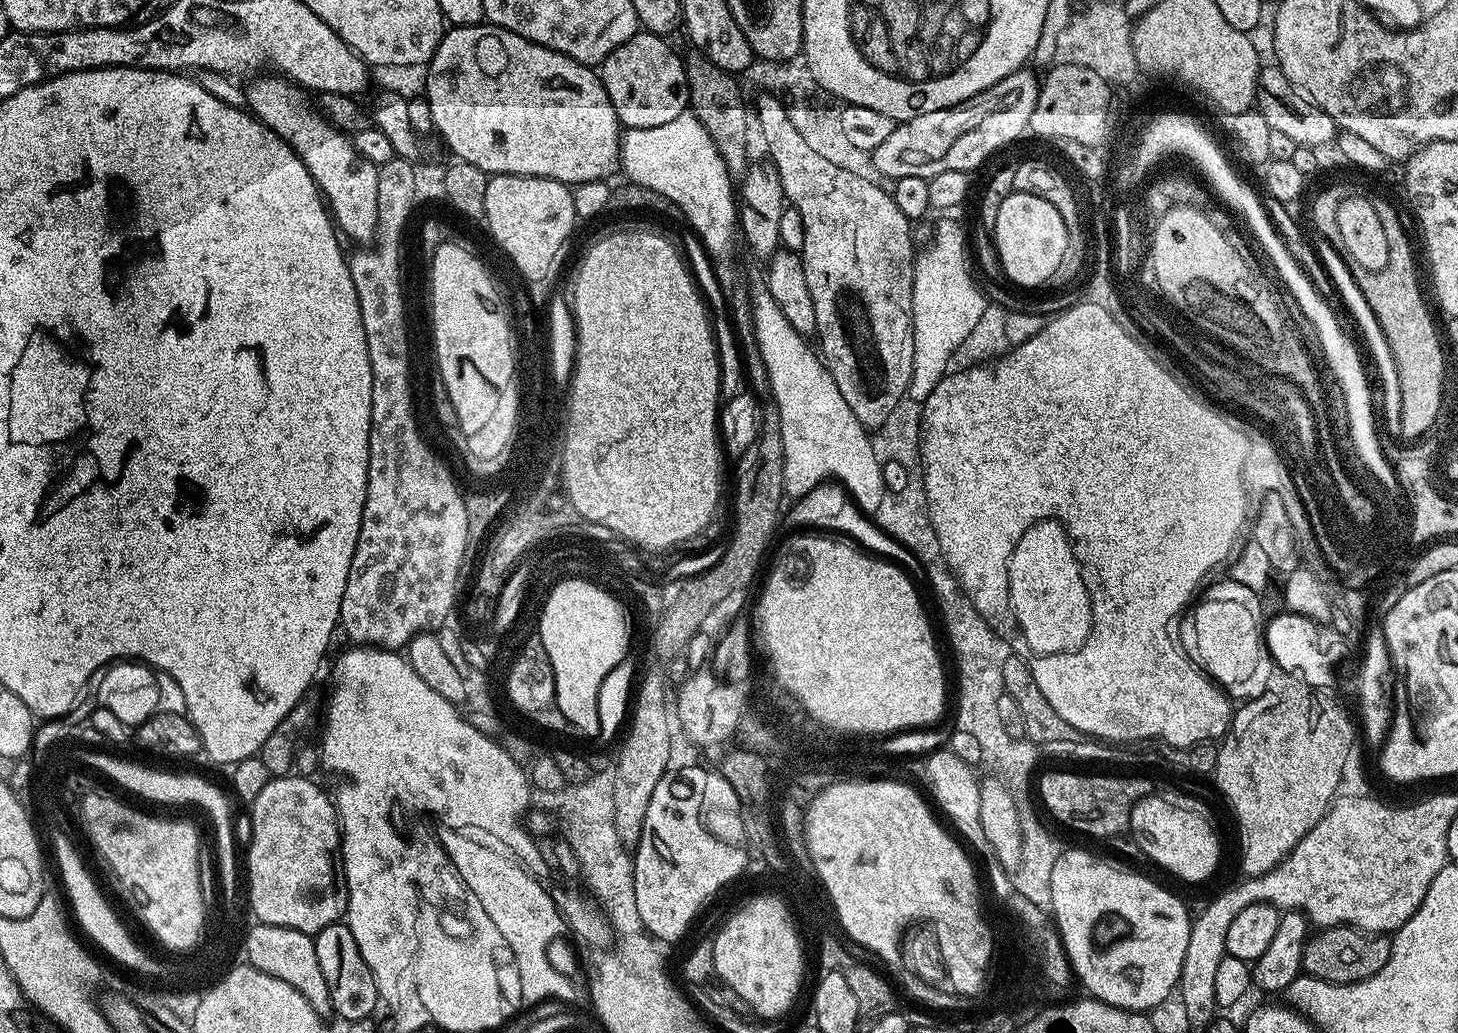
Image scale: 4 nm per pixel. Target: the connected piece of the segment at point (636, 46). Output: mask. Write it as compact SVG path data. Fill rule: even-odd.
M640 30L599 65L600 81L625 129L666 126L689 111L685 61L668 43L663 36Z

